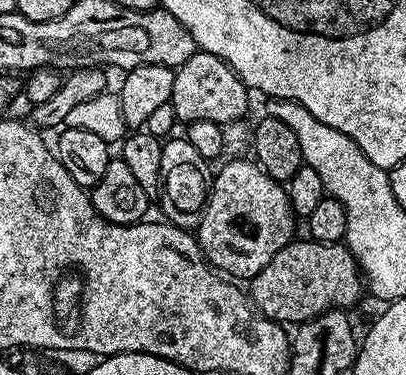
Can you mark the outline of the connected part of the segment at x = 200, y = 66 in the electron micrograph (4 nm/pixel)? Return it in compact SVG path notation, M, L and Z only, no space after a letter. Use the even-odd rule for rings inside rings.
M199 51L177 66L173 74L173 100L171 109L177 112L183 125L197 121L217 121L220 113L229 109L229 117L237 121L249 109L251 90L243 84L239 75L226 68L225 61L210 53Z

